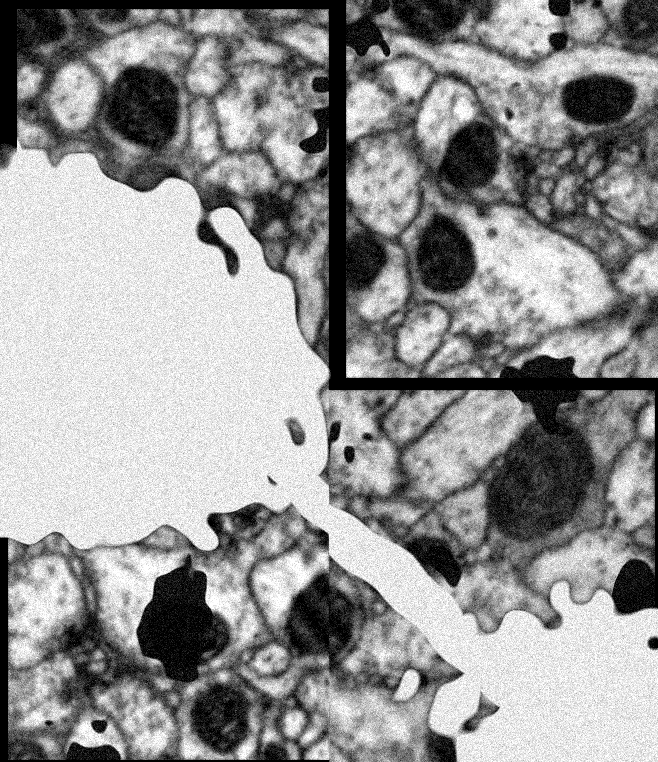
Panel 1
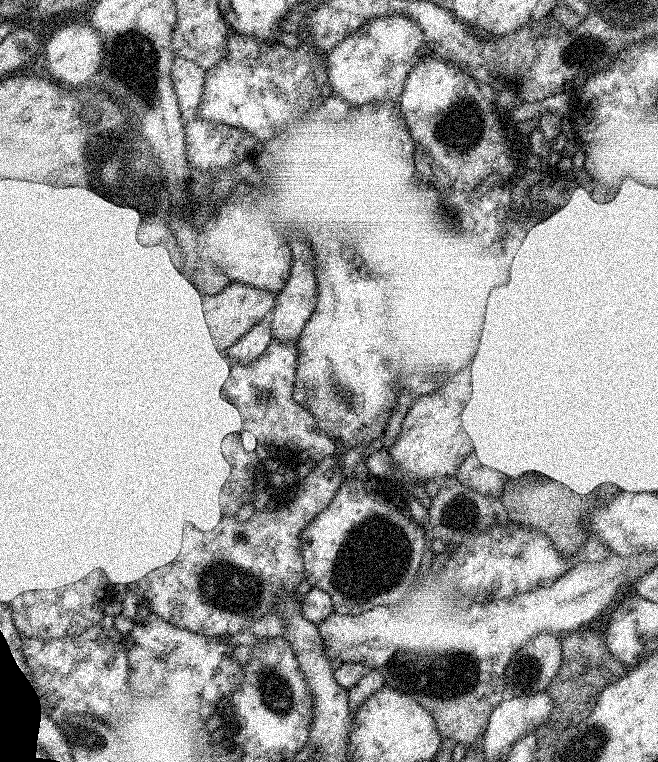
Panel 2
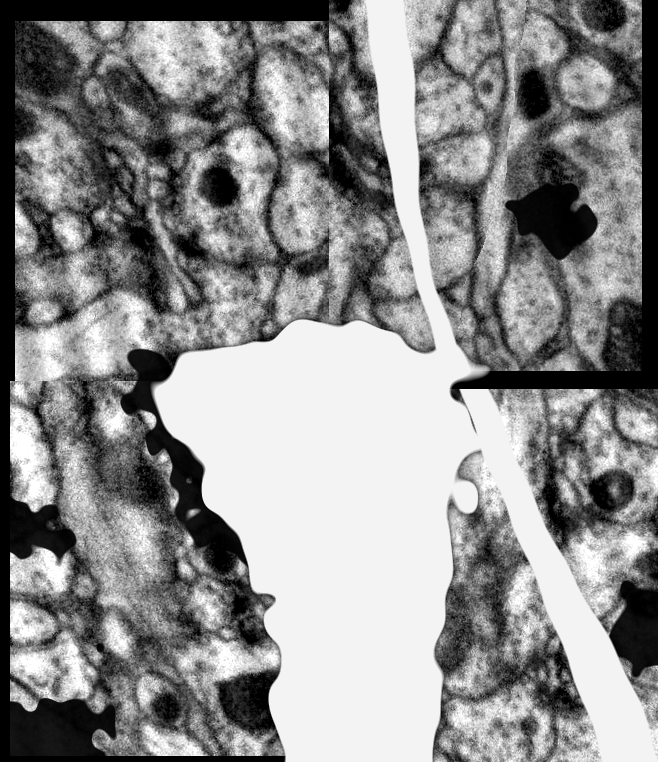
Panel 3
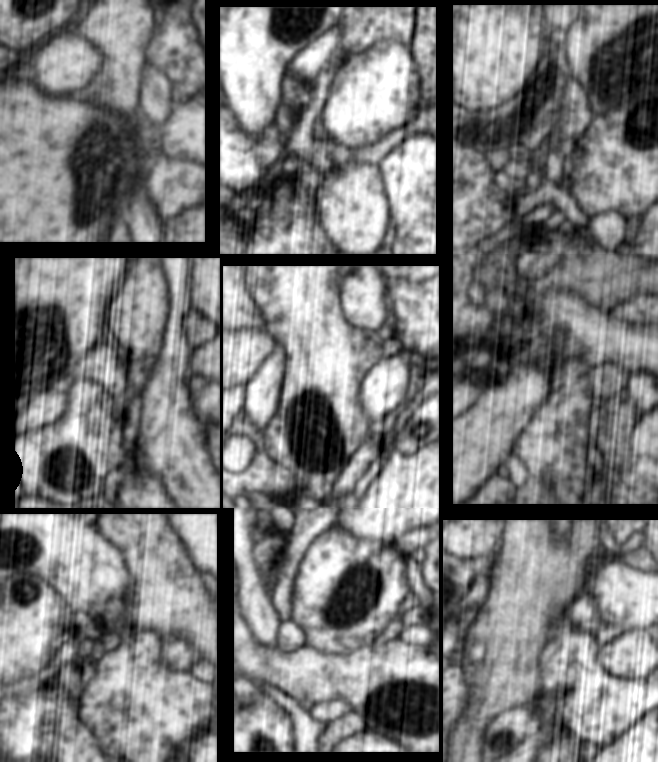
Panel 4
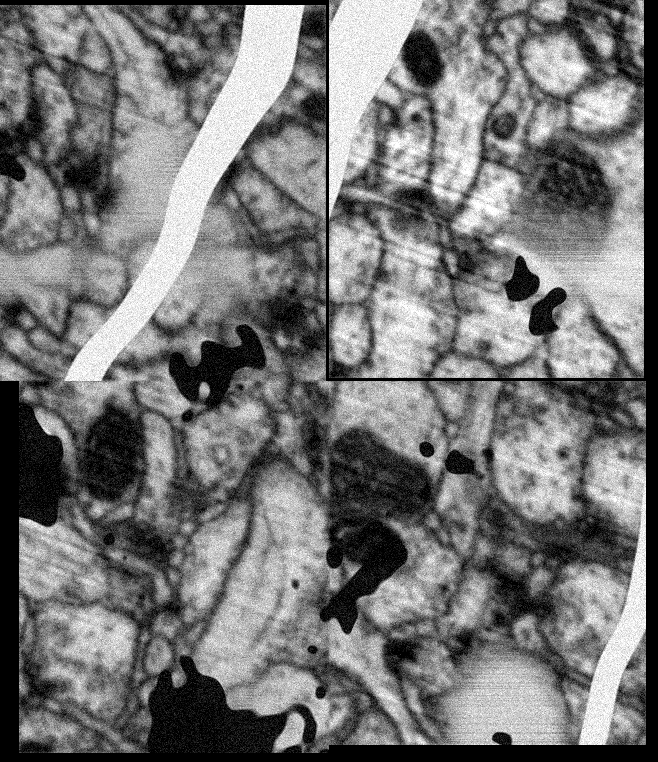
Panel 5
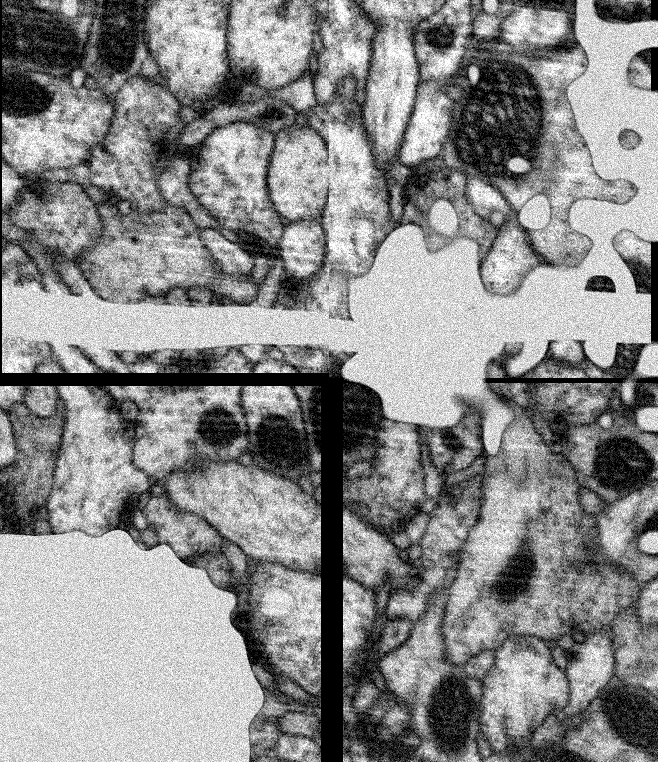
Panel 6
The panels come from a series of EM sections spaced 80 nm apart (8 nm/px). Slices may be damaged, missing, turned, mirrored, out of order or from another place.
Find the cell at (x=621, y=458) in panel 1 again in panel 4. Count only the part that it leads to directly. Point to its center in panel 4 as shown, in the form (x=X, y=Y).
(x=653, y=457)

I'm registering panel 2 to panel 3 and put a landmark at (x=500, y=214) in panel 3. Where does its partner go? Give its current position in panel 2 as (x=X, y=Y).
(x=172, y=174)

